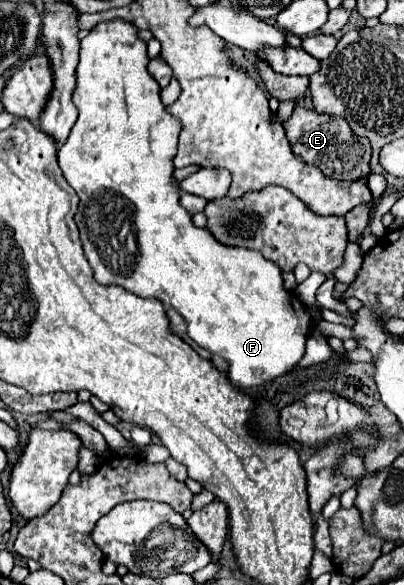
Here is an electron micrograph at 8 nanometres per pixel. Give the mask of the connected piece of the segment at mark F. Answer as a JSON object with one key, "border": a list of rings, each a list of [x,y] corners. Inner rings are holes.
{"border":[[[113,18],[113,20],[107,20],[107,22],[99,22],[99,24],[97,24],[97,26],[93,26],[93,28],[91,28],[91,32],[89,32],[89,34],[87,34],[87,36],[85,36],[85,38],[83,38],[83,40],[81,40],[81,56],[79,56],[79,64],[77,64],[77,88],[75,88],[75,92],[73,92],[73,102],[75,102],[75,106],[77,106],[77,110],[79,110],[79,118],[77,118],[77,122],[75,122],[75,126],[73,126],[73,130],[71,130],[71,134],[69,134],[69,140],[67,140],[67,142],[65,142],[65,146],[63,146],[63,148],[61,148],[61,150],[59,150],[59,168],[61,168],[61,170],[63,170],[63,176],[65,176],[65,178],[67,178],[67,182],[69,182],[69,184],[71,184],[71,188],[73,188],[73,190],[75,190],[75,192],[77,192],[77,194],[79,194],[79,198],[81,198],[81,200],[83,200],[83,204],[87,204],[87,206],[85,206],[85,210],[83,210],[83,208],[79,208],[79,212],[77,212],[77,214],[75,214],[75,222],[77,222],[77,226],[79,226],[79,232],[81,232],[81,242],[83,242],[83,250],[85,250],[85,256],[87,256],[87,260],[89,260],[89,264],[91,264],[91,268],[93,268],[93,276],[95,276],[95,280],[97,280],[97,282],[99,282],[99,284],[117,284],[117,286],[121,286],[121,288],[125,288],[125,290],[127,290],[127,292],[131,292],[131,294],[137,294],[137,296],[141,296],[141,298],[155,298],[155,300],[159,300],[159,302],[163,302],[163,304],[165,304],[165,306],[169,306],[169,308],[173,308],[173,310],[177,310],[177,312],[179,312],[179,314],[181,314],[181,316],[183,316],[183,318],[185,318],[185,322],[187,322],[187,324],[189,324],[189,326],[187,326],[187,336],[189,336],[189,338],[191,338],[191,340],[193,340],[193,342],[195,342],[195,344],[199,344],[199,346],[201,346],[201,348],[205,348],[205,350],[207,350],[207,352],[211,352],[211,354],[217,354],[217,356],[221,356],[221,358],[223,358],[223,360],[227,360],[227,364],[229,364],[229,370],[227,370],[227,380],[229,380],[229,382],[231,382],[231,384],[233,384],[233,386],[241,386],[241,388],[255,388],[255,386],[261,386],[261,384],[265,384],[265,382],[271,382],[271,380],[275,380],[275,378],[279,378],[279,376],[283,376],[283,374],[287,374],[287,372],[291,372],[291,370],[293,370],[293,368],[295,368],[295,366],[297,366],[297,364],[299,364],[299,362],[301,362],[301,358],[303,358],[303,354],[305,354],[305,340],[307,340],[307,334],[309,334],[309,330],[311,330],[311,314],[309,314],[309,308],[307,308],[307,306],[305,306],[305,304],[301,304],[301,300],[299,300],[299,306],[293,306],[293,294],[291,294],[291,292],[289,292],[289,290],[287,290],[287,288],[285,288],[285,284],[283,284],[283,276],[281,276],[281,270],[279,270],[279,266],[275,266],[275,264],[273,264],[273,262],[271,262],[271,260],[265,260],[265,258],[263,258],[263,254],[261,254],[261,252],[257,252],[257,250],[249,250],[249,248],[231,248],[231,246],[223,246],[223,244],[219,244],[219,242],[217,242],[217,240],[215,240],[215,238],[213,238],[213,236],[211,236],[211,232],[207,232],[207,230],[205,230],[205,228],[197,228],[197,226],[193,226],[193,222],[191,222],[191,214],[189,214],[189,212],[187,212],[187,210],[185,210],[185,208],[183,208],[183,206],[181,206],[181,204],[179,204],[179,186],[177,186],[177,184],[175,184],[175,182],[173,182],[173,178],[171,178],[171,174],[173,174],[173,164],[171,164],[171,160],[173,160],[173,156],[175,156],[175,152],[177,152],[177,136],[179,136],[179,120],[175,120],[175,118],[173,118],[173,116],[171,116],[171,114],[167,114],[167,112],[165,112],[165,106],[163,106],[163,102],[161,102],[161,98],[159,98],[159,84],[157,84],[157,82],[155,82],[155,78],[153,78],[153,76],[151,76],[151,74],[149,74],[149,72],[147,72],[147,64],[149,64],[149,56],[147,56],[147,44],[145,44],[145,40],[143,40],[143,38],[139,38],[139,28],[137,28],[137,26],[135,26],[135,24],[131,24],[131,22],[127,22],[127,20],[119,20],[119,18]],[[91,196],[95,196],[95,198],[93,198],[93,200],[131,200],[131,204],[133,204],[133,208],[135,208],[135,236],[139,236],[139,254],[137,254],[137,256],[131,256],[131,258],[113,258],[113,256],[101,256],[101,254],[99,254],[99,260],[97,260],[97,252],[95,252],[95,246],[93,246],[93,244],[91,244],[91,242],[93,242],[93,240],[89,240],[89,236],[87,236],[87,234],[89,234],[89,226],[85,226],[85,224],[87,224],[87,218],[89,218],[89,216],[91,216],[91,214],[93,214],[93,212],[95,212],[95,206],[93,206],[93,204],[91,204],[91,202],[87,202],[87,200],[91,200]]]}

